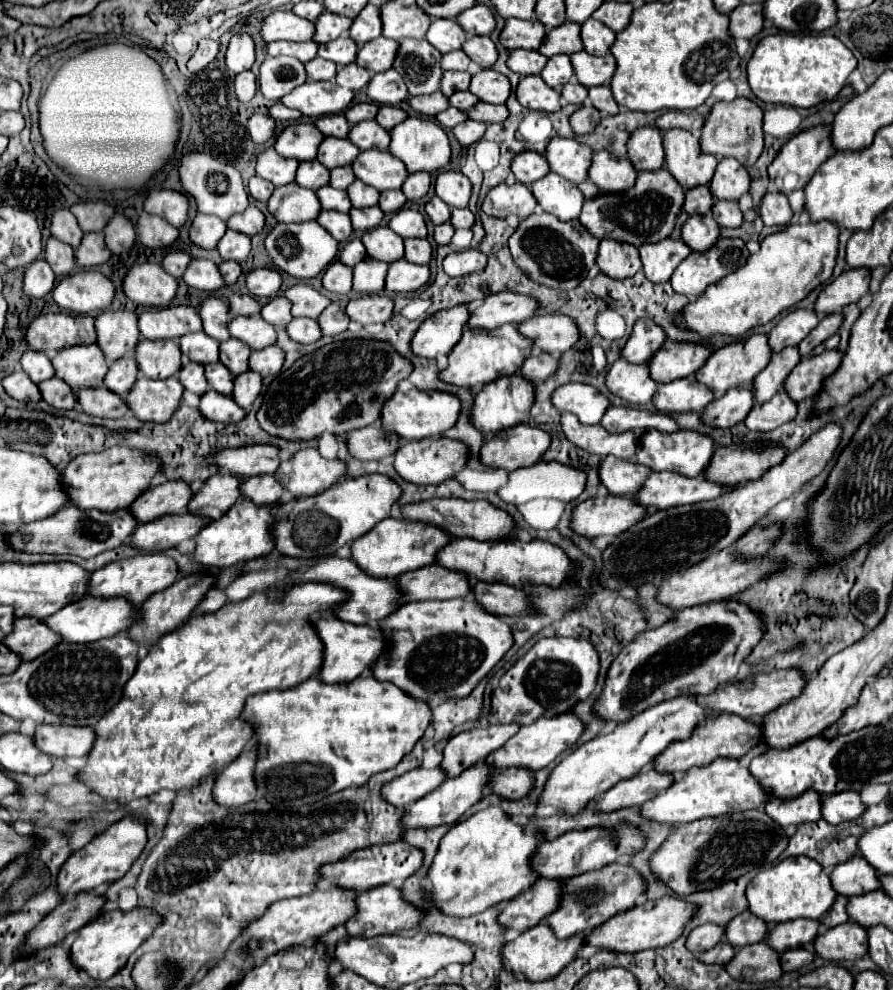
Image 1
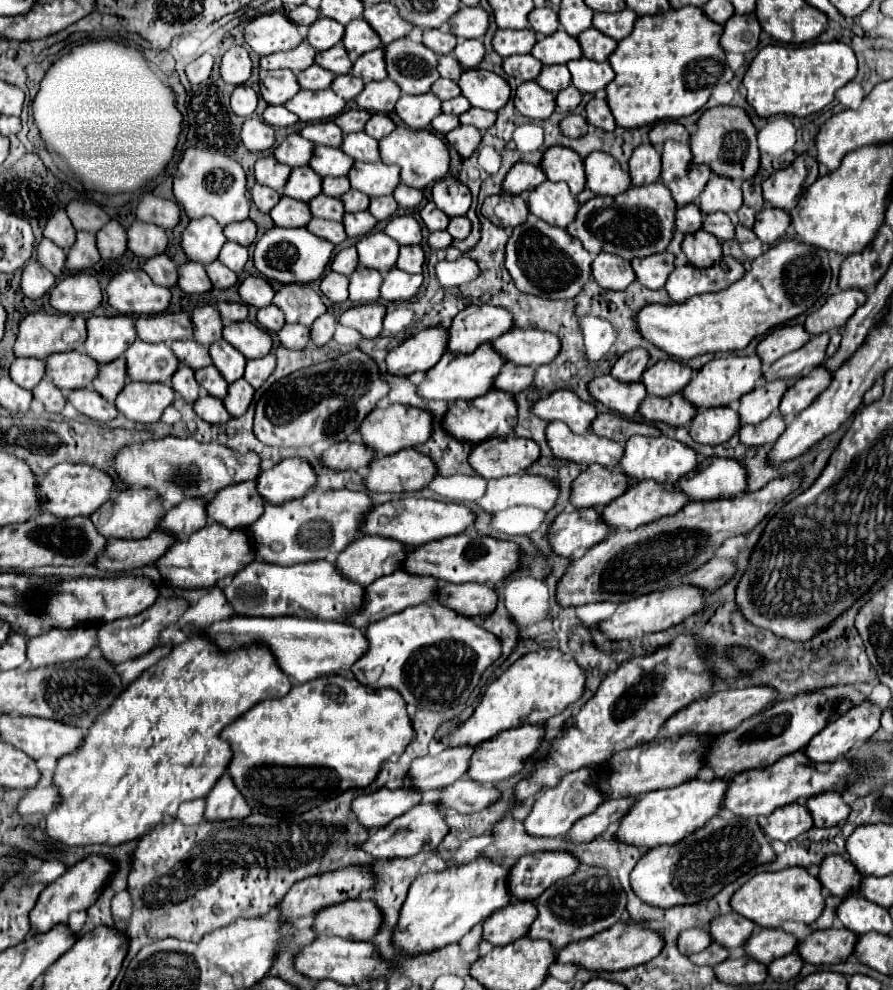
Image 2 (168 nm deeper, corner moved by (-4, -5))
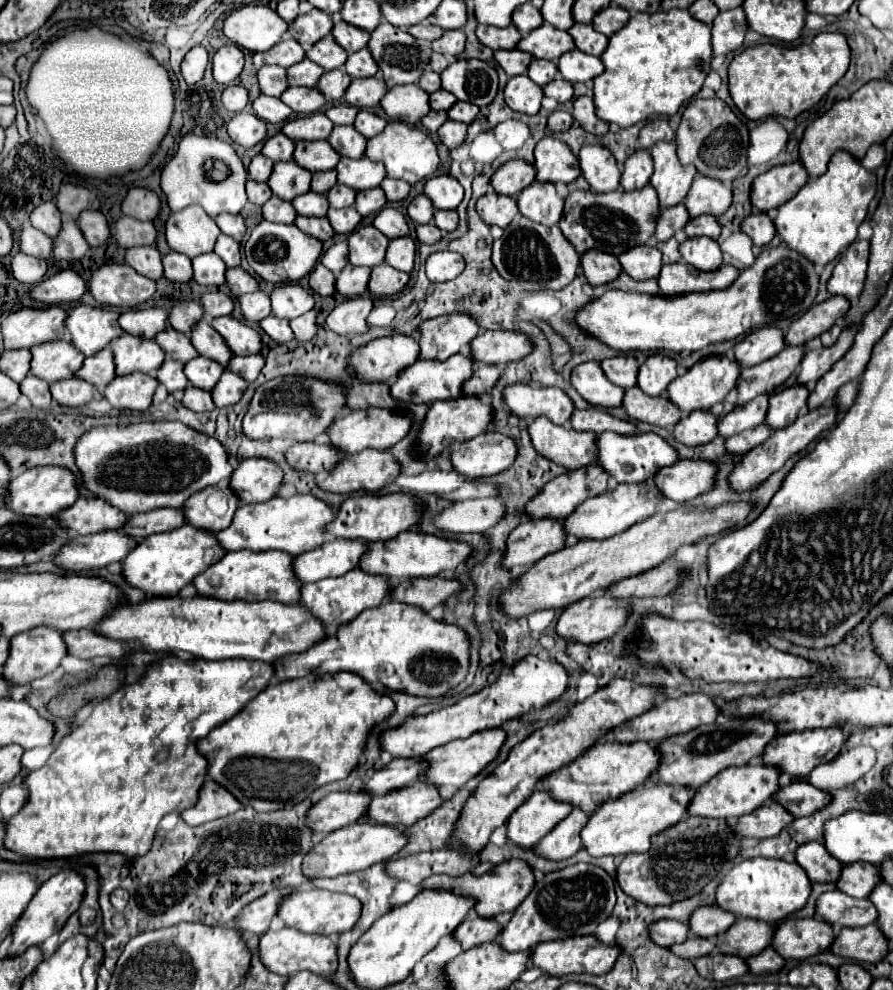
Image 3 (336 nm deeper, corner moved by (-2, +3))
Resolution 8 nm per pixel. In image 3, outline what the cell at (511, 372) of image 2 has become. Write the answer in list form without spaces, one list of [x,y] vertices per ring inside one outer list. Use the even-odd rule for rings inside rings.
[[[479,364],[473,372],[473,376],[465,382],[463,394],[473,394],[473,396],[483,396],[493,390],[493,386],[499,382],[501,370],[499,366],[489,366],[489,364]]]

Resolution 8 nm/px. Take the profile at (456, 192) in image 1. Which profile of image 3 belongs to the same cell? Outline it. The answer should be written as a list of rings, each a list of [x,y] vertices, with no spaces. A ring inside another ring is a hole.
[[[441,174],[425,182],[425,194],[431,198],[435,208],[453,210],[463,200],[463,186],[449,174]]]

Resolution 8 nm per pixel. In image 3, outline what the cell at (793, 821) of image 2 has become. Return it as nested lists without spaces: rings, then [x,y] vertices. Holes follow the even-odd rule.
[[[771,800],[765,806],[753,810],[751,814],[741,816],[737,826],[733,826],[733,828],[743,838],[761,838],[763,840],[763,838],[777,836],[793,820],[795,818],[793,818],[793,814],[789,810],[785,810],[779,802]]]

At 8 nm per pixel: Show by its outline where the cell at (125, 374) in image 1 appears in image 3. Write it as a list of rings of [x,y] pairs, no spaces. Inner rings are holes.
[[[109,348],[97,352],[95,356],[85,358],[81,370],[77,370],[77,376],[87,380],[89,384],[97,386],[103,390],[109,382],[115,378],[115,362],[113,362],[113,352]]]

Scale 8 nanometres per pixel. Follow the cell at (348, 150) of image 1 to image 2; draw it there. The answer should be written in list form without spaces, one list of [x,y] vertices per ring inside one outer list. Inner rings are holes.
[[[315,146],[309,166],[321,178],[325,178],[325,176],[347,176],[349,168],[353,166],[353,160],[341,148]]]

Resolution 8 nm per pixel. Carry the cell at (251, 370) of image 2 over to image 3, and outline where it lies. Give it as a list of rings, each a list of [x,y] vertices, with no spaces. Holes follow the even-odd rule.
[[[249,354],[241,358],[233,358],[233,362],[229,362],[229,370],[245,378],[247,382],[253,382],[261,374],[263,366],[265,366],[263,354]]]

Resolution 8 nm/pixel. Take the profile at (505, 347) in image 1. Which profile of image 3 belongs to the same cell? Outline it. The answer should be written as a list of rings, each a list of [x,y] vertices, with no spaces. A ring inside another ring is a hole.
[[[455,354],[449,360],[417,360],[409,368],[405,368],[399,378],[391,384],[391,396],[403,402],[413,402],[413,404],[433,404],[437,400],[449,400],[449,398],[459,398],[463,390],[463,382],[471,378],[473,374],[473,358],[471,354]]]

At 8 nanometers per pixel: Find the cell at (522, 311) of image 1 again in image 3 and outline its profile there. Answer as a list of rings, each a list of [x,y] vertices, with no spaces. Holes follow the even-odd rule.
[[[445,314],[431,320],[425,320],[421,326],[419,348],[425,360],[447,360],[467,346],[479,332],[479,322],[469,314]]]

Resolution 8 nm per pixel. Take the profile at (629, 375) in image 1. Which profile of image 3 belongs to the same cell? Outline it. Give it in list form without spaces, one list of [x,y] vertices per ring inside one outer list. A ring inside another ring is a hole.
[[[585,362],[575,366],[571,374],[571,384],[593,406],[615,408],[623,404],[625,390],[605,378],[599,362]]]

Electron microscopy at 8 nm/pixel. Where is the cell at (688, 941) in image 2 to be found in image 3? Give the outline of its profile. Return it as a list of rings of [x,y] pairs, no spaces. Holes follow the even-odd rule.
[[[661,920],[661,922],[651,924],[649,934],[651,934],[653,942],[669,948],[669,946],[673,946],[677,942],[685,942],[689,938],[689,926],[679,920]]]

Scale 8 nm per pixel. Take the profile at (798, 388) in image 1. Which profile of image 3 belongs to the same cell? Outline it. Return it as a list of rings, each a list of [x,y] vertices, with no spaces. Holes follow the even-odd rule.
[[[789,386],[781,390],[779,394],[775,392],[769,398],[769,410],[767,410],[767,424],[771,428],[785,428],[789,426],[803,408],[807,408],[807,398],[809,390],[805,386]]]

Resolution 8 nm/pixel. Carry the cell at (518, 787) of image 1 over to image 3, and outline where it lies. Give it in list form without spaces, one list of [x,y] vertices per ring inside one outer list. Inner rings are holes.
[[[417,780],[403,790],[395,790],[389,796],[375,796],[369,806],[369,822],[381,822],[381,824],[393,824],[393,826],[411,826],[417,820],[425,818],[425,814],[431,814],[443,802],[449,800],[441,796],[439,788],[435,784]]]

